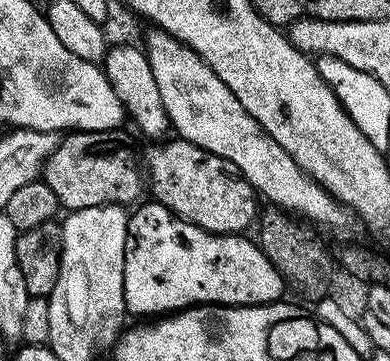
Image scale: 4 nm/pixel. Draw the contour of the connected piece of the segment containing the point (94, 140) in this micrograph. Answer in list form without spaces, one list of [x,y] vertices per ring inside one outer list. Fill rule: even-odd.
[[[123,128],[72,131],[57,140],[56,149],[44,164],[42,179],[65,210],[103,205],[132,207],[141,200],[140,192],[145,192],[146,177],[138,160],[138,149],[136,153],[124,132]]]

